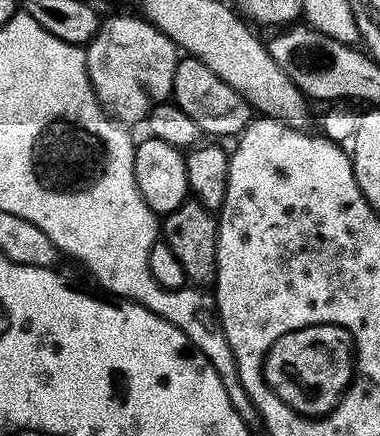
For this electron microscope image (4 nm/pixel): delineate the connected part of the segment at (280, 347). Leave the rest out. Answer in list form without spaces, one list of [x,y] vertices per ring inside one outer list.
[[[314,324],[275,340],[263,360],[263,378],[283,402],[303,416],[326,416],[354,379],[354,340],[347,328]]]

